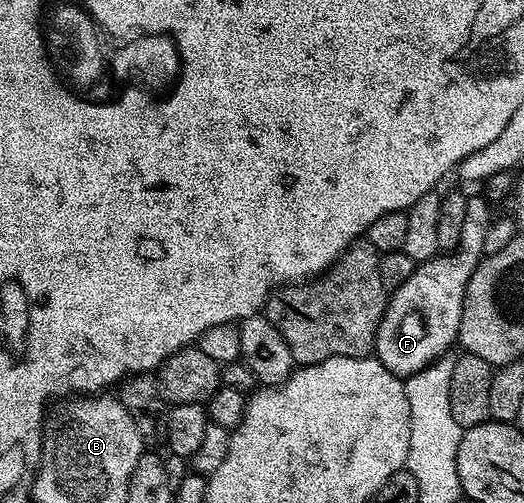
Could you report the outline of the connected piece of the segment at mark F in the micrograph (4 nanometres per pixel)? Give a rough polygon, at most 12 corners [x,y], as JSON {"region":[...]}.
{"region":[[469,198],[456,250],[388,295],[373,350],[402,380],[450,353],[485,254],[490,203]]}

